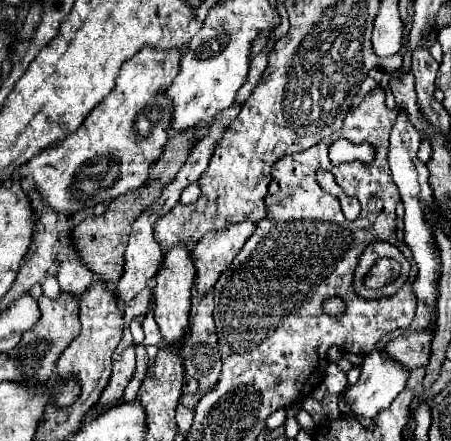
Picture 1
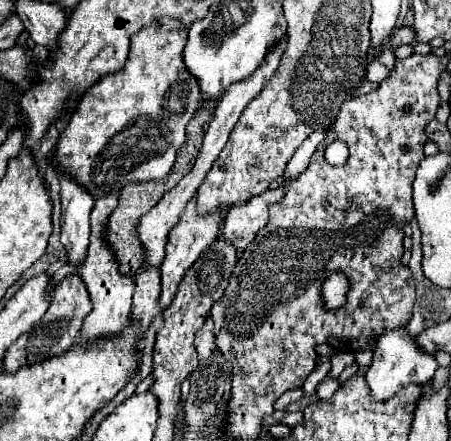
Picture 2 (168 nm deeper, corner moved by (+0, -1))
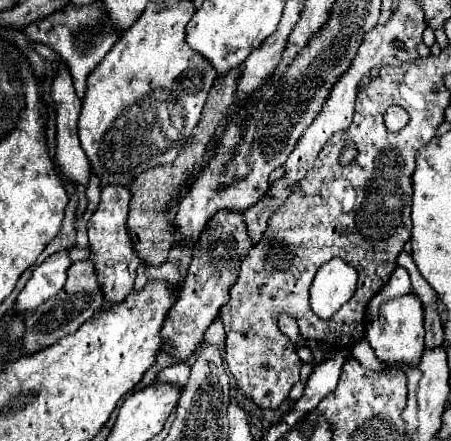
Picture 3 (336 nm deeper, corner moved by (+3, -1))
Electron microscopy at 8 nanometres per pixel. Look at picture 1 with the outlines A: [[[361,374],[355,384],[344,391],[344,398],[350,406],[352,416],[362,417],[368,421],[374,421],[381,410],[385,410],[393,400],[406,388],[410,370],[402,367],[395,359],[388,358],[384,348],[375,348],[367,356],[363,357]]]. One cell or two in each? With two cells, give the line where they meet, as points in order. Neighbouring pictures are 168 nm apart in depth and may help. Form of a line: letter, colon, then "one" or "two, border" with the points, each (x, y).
A: one

